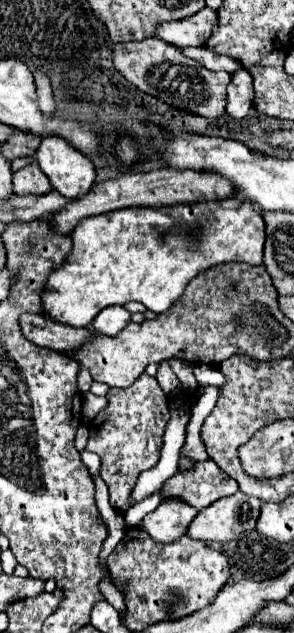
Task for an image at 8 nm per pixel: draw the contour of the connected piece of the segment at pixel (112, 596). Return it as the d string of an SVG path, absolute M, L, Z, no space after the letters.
M107 577L103 578L99 587L105 599L114 606L119 614L120 612L124 612L124 610L126 610L124 596L115 588L114 585L110 583Z

